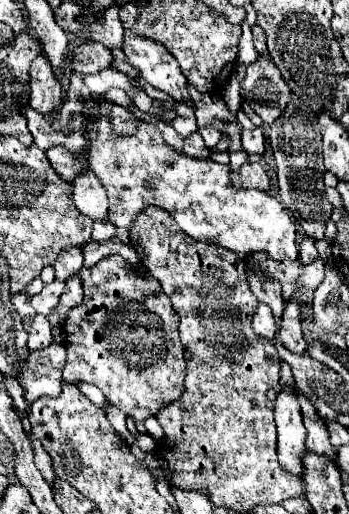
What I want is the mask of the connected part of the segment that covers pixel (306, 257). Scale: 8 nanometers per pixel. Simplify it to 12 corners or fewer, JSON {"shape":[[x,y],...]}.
{"shape":[[306,237],[298,253],[304,265],[318,259],[314,239]]}

